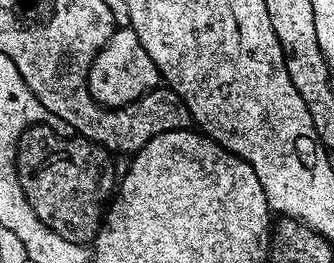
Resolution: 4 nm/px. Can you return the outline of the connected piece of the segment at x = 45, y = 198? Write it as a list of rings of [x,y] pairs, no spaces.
[[[36,122],[25,128],[24,133],[20,135],[20,145],[16,147],[16,173],[20,179],[20,189],[24,192],[26,199],[29,200],[34,214],[36,214],[50,230],[54,230],[54,233],[60,236],[61,241],[67,242],[67,240],[69,240],[72,244],[91,245],[93,241],[95,241],[96,235],[100,232],[101,223],[106,215],[106,205],[113,199],[114,189],[118,184],[118,177],[112,165],[113,157],[107,148],[101,148],[99,144],[93,144],[91,140],[85,140],[83,138],[71,138],[72,140],[67,140],[64,136],[55,136],[46,125],[40,123],[41,122]]]

